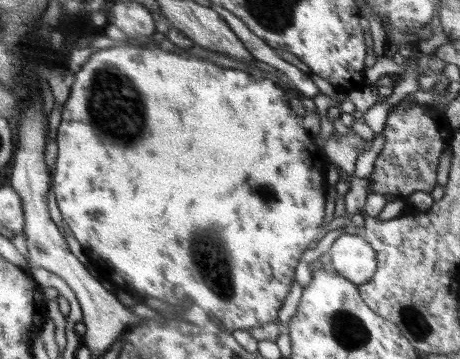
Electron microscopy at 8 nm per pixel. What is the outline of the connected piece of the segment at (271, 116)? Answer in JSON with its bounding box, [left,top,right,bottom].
[52,46,330,332]

